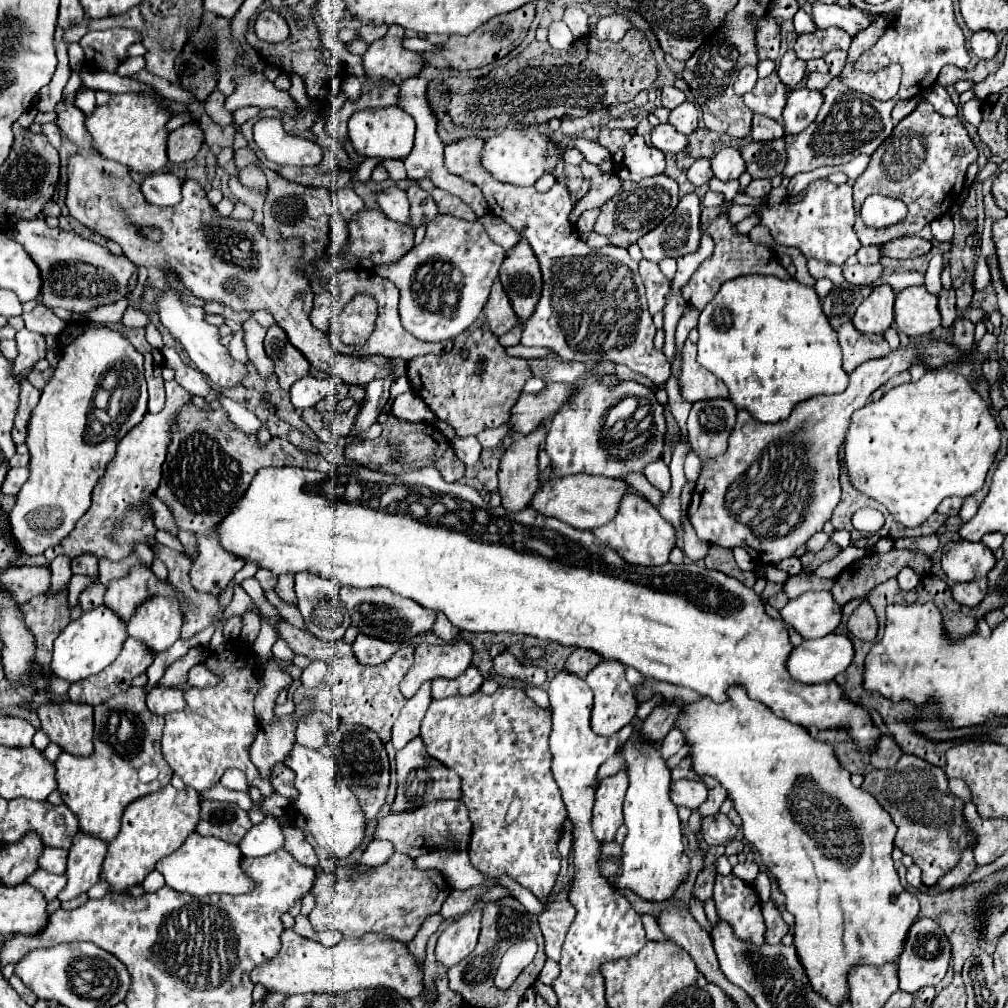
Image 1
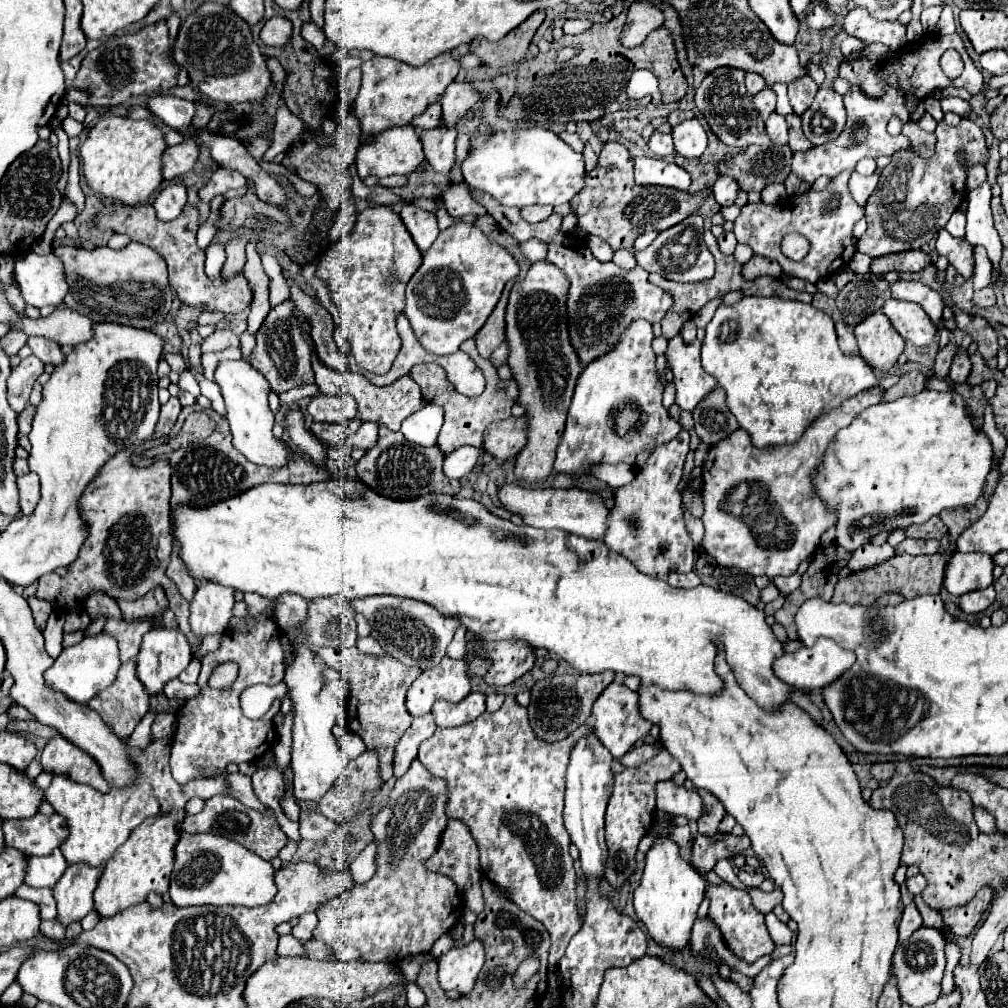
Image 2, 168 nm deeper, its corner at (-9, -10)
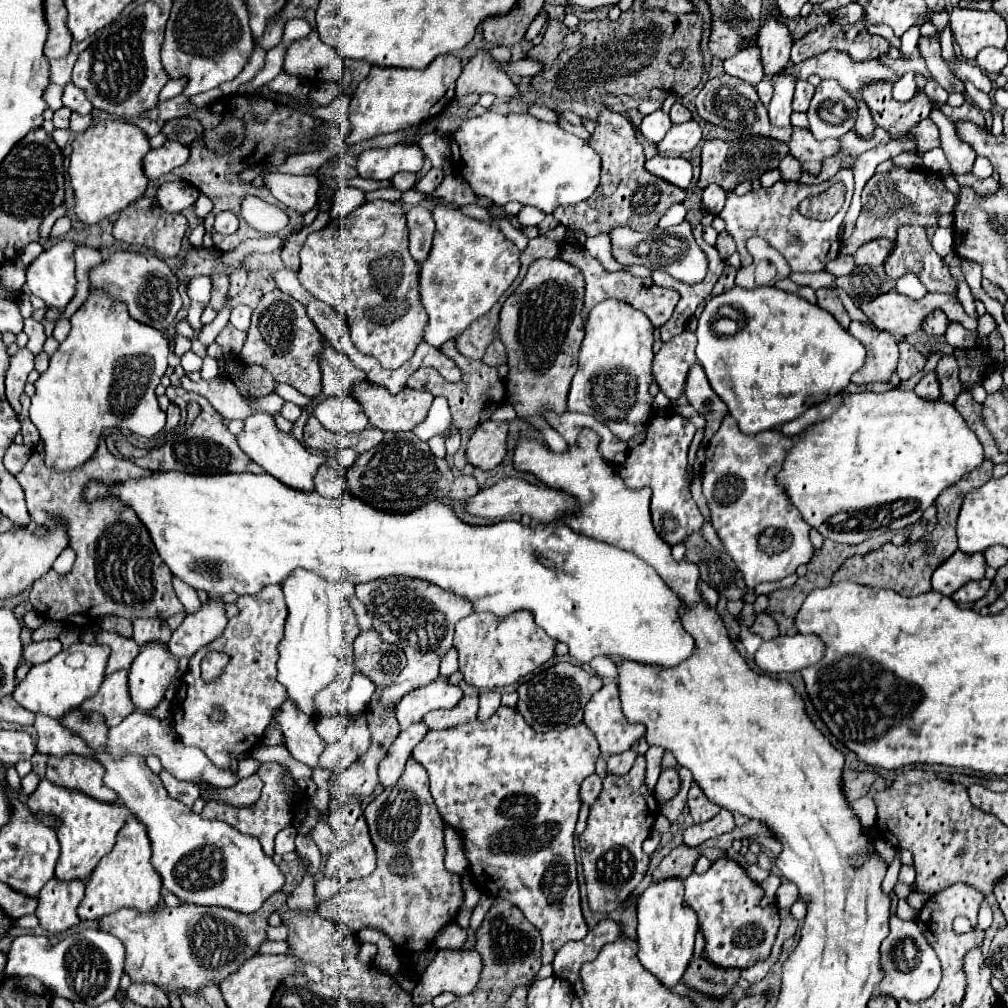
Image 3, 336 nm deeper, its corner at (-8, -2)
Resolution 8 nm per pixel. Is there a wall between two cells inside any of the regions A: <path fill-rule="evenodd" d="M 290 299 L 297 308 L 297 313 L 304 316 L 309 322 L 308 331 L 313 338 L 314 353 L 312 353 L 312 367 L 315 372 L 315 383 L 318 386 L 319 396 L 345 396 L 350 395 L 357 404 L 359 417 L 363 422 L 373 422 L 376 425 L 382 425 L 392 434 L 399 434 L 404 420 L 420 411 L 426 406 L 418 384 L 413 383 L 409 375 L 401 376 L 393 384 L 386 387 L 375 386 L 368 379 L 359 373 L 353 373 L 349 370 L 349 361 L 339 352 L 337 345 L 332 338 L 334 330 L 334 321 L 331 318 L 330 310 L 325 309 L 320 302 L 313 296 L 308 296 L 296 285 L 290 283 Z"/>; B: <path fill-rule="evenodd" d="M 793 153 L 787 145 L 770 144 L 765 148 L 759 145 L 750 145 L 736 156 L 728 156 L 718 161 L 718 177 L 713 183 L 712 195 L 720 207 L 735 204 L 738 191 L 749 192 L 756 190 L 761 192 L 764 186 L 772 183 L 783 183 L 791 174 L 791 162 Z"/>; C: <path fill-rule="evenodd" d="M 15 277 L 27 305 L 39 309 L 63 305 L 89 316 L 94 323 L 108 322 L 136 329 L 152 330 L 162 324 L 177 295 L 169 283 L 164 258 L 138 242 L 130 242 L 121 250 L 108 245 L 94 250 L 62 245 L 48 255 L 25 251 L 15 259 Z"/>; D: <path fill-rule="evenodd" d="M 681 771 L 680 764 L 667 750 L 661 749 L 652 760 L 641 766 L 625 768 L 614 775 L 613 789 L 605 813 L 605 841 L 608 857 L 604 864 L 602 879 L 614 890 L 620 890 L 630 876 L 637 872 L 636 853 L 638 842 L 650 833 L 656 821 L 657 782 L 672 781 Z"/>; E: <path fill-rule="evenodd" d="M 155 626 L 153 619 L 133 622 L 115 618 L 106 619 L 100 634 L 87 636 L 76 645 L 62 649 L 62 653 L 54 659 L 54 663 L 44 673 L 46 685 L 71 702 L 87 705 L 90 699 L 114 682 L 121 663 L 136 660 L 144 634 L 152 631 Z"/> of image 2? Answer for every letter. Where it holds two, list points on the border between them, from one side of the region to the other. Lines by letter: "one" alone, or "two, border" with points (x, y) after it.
A: two, border (314, 352), (322, 362), (333, 370), (347, 371)
B: two, border (718, 176), (720, 174), (730, 175), (736, 181), (739, 190)
C: two, border (51, 252), (64, 266), (68, 290), (63, 297), (63, 304)
D: one
E: two, border (103, 632), (108, 633), (116, 641), (120, 663)

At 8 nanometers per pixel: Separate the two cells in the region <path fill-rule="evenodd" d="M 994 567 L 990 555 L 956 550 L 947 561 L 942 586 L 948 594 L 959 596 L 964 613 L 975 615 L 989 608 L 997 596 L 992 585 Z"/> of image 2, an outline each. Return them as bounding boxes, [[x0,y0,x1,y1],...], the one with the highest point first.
[[942,551,995,596],[959,585,996,615]]

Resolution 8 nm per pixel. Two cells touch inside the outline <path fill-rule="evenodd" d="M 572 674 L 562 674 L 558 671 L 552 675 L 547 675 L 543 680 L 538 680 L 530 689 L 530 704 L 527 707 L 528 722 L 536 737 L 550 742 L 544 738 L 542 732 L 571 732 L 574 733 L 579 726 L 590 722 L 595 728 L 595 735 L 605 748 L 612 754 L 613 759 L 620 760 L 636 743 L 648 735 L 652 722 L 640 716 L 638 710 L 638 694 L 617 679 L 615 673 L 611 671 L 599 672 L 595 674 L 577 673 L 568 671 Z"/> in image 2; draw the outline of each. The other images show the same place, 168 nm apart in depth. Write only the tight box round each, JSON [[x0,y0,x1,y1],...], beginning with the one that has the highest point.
[[527,671,617,742],[591,679,652,760]]

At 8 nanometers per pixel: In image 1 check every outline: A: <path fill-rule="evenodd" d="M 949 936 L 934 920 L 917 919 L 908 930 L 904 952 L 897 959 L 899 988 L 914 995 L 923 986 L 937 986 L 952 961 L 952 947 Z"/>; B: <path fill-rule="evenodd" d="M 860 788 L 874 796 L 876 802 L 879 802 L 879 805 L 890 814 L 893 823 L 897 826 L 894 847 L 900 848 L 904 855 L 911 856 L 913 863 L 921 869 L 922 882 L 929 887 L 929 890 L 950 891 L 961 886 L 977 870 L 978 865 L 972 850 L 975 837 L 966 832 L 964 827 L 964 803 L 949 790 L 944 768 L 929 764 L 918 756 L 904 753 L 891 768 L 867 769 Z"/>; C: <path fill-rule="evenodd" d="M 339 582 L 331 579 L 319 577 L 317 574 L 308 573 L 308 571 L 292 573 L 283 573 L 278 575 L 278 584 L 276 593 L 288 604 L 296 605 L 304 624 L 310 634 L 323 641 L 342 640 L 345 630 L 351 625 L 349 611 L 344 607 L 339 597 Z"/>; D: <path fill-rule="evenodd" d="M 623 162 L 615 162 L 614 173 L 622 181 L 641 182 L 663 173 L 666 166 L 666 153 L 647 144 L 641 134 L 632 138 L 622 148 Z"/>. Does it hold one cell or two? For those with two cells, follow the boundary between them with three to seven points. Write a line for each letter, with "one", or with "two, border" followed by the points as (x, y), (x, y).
A: one
B: two, border (971, 847), (966, 847), (960, 853), (958, 861), (951, 869), (929, 887)
C: two, border (294, 575), (293, 591), (296, 604)
D: one

